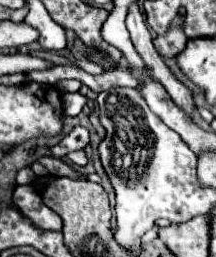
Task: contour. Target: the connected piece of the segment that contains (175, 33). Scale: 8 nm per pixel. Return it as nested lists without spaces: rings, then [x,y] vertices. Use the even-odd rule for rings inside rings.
[[[177,17],[177,19],[173,21],[173,27],[171,27],[165,35],[157,35],[157,37],[153,39],[153,43],[155,43],[155,49],[157,49],[163,57],[175,57],[175,55],[179,55],[179,53],[185,49],[185,45],[187,45],[187,35],[183,33],[183,23],[181,23],[181,19]]]

